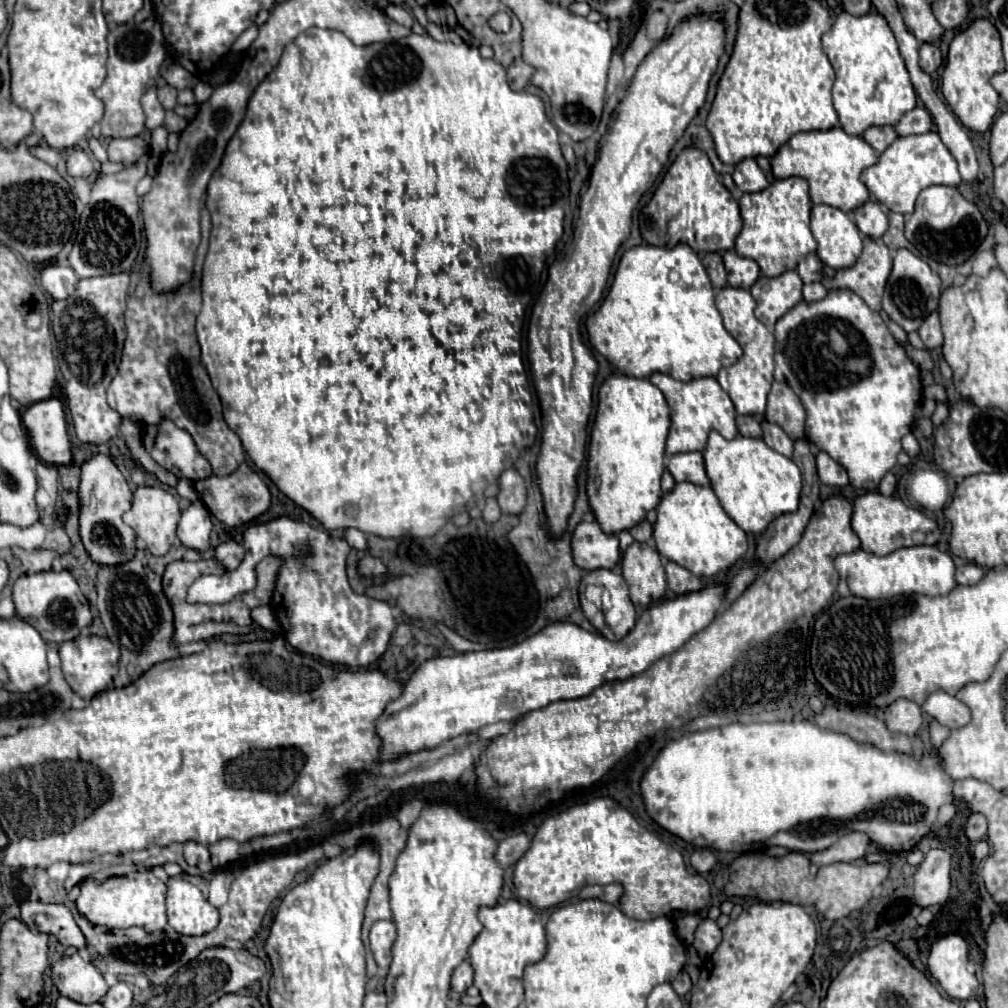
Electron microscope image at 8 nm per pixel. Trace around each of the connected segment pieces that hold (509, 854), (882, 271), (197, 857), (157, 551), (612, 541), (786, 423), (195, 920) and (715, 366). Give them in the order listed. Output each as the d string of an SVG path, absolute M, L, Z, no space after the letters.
M515 834L499 842L499 848L495 852L495 860L501 868L513 866L529 848L529 836L527 834Z
M865 240L861 260L857 260L851 268L837 270L833 278L823 276L821 284L827 290L851 290L861 296L873 312L881 312L881 298L891 272L891 262L891 252L883 242Z
M187 842L183 844L183 854L189 866L197 866L201 862L209 862L209 850L203 844L195 844L195 842Z
M137 486L133 492L133 504L131 510L125 512L123 520L135 530L137 536L141 536L147 544L147 550L155 556L163 556L167 554L167 550L173 546L175 542L175 530L177 530L177 522L181 516L181 508L179 508L179 500L177 496L173 496L167 490L151 488L151 486Z
M581 522L571 534L571 552L581 570L615 568L619 540L615 534L605 534L597 522Z
M773 382L765 418L767 422L779 424L791 436L791 440L805 438L805 408L785 382Z
M171 876L167 888L167 920L175 932L201 936L219 924L219 912L207 902L207 882L201 876Z
M641 244L627 250L621 256L613 284L601 308L587 317L585 328L593 349L603 354L617 368L617 372L635 378L649 378L653 372L667 374L681 382L689 382L693 378L703 376L717 376L721 366L735 364L743 354L741 346L723 326L721 314L715 306L713 286L699 256L685 244L679 244L675 248L657 248Z

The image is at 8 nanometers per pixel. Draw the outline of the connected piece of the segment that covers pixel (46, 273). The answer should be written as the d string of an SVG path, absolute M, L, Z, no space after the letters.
M49 264L41 270L41 286L55 298L55 300L65 300L75 292L77 276L73 268L69 266L59 266L59 264Z

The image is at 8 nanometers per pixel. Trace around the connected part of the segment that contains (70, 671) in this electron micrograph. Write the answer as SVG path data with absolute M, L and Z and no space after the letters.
M95 634L77 636L75 640L63 642L59 646L59 656L61 656L61 670L63 670L67 684L71 684L73 692L79 694L83 700L89 702L95 694L113 686L113 678L117 676L119 648L115 644L111 644L111 640L95 636Z

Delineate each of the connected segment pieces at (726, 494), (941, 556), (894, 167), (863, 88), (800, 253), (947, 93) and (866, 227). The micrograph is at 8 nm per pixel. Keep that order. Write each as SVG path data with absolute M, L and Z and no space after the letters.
M713 430L709 434L703 458L711 488L719 498L723 510L747 534L761 534L771 520L785 512L797 510L801 472L791 458L771 450L763 440L745 436L725 440L719 432Z
M911 546L899 548L887 556L875 556L865 550L855 550L851 554L839 554L835 558L835 568L843 580L847 580L851 594L859 598L891 598L897 594L925 594L925 596L943 596L957 586L955 582L955 564L947 552L941 552L937 546Z
M925 132L915 136L899 136L893 144L887 146L887 150L879 156L879 160L873 166L863 170L861 180L867 186L867 190L891 212L911 214L921 190L925 190L931 184L957 186L961 182L961 176L959 176L955 158L947 150L947 146L941 142L939 134Z
M841 12L831 30L823 34L823 50L837 76L833 84L833 104L841 128L847 134L861 136L869 126L895 126L905 112L915 108L915 88L899 54L895 36L881 14L869 12L851 16Z
M775 180L757 194L743 194L739 198L739 206L743 216L743 230L735 242L735 252L739 256L753 258L765 276L779 276L787 270L795 270L807 254L815 252L817 242L809 228L811 198L807 180Z
M987 18L973 20L965 30L961 30L949 44L947 64L941 78L941 92L955 112L955 116L971 130L985 132L991 128L993 118L997 114L999 94L991 86L991 76L1005 68L1003 52L1001 52L1001 38L997 28Z
M867 200L863 206L855 210L855 224L865 236L881 238L887 230L889 220L887 220L887 212L881 210L879 202Z

